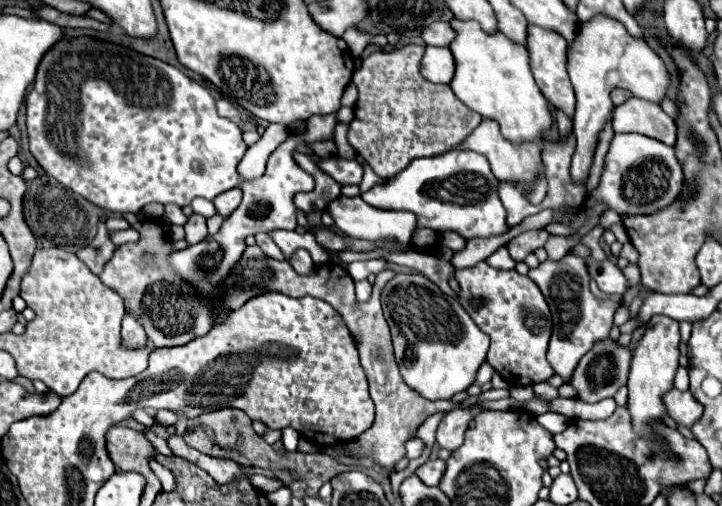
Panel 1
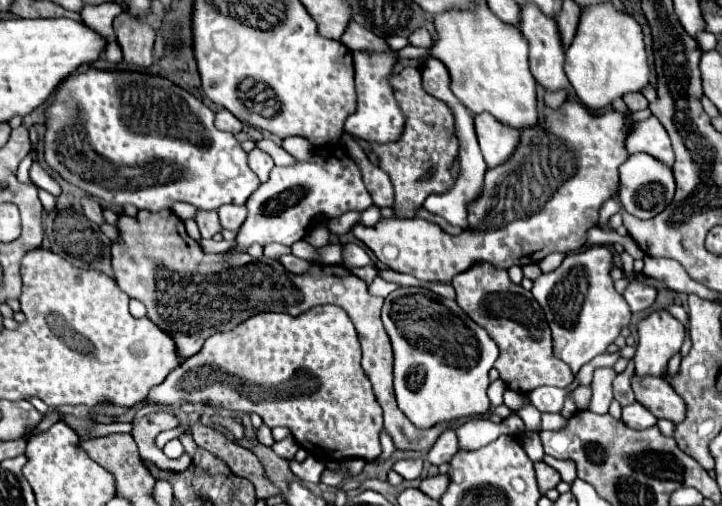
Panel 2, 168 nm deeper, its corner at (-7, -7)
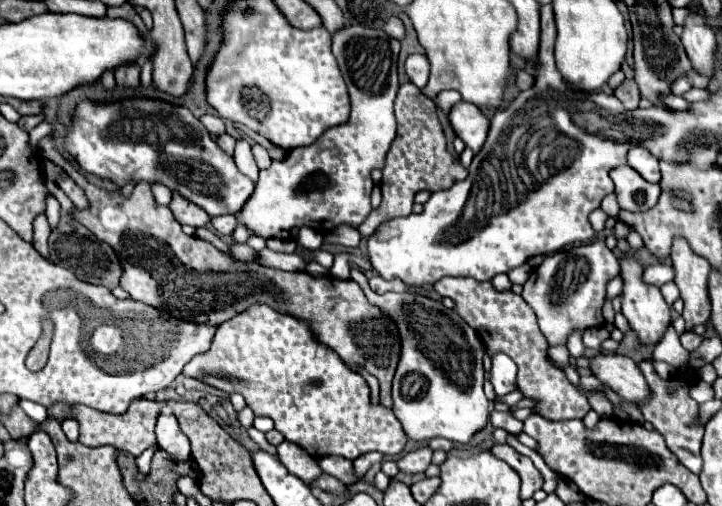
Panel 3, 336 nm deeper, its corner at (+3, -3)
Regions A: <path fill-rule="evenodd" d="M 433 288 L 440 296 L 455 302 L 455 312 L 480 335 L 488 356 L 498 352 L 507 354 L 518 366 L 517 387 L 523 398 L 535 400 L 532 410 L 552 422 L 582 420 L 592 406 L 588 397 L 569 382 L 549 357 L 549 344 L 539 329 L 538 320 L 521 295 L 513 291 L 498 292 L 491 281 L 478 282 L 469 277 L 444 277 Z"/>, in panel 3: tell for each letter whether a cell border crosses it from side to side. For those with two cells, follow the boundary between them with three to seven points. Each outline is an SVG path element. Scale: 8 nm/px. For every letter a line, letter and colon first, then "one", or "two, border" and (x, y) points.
A: one

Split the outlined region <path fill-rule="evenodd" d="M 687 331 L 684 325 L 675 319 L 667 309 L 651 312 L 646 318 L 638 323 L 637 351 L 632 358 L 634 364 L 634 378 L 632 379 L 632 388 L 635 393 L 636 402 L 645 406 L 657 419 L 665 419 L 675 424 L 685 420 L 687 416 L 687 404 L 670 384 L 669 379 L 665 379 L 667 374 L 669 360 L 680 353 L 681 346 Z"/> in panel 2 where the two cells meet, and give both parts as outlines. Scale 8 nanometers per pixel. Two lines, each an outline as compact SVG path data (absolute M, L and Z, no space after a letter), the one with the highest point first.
M667 309L651 312L638 323L637 351L632 358L635 375L663 378L669 360L680 353L687 331Z
M636 375L632 379L632 388L636 402L645 406L657 419L665 419L675 424L685 420L687 404L670 384L669 379L646 377L640 379Z

